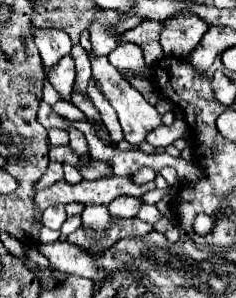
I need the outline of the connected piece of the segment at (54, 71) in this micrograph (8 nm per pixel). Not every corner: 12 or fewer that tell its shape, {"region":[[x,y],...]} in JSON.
{"region":[[71,56],[47,70],[47,80],[67,100],[76,76]]}

